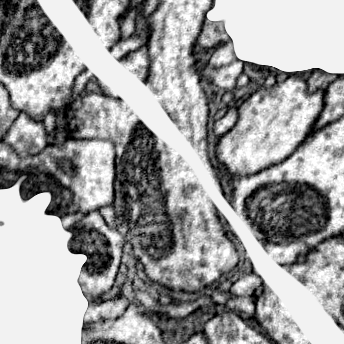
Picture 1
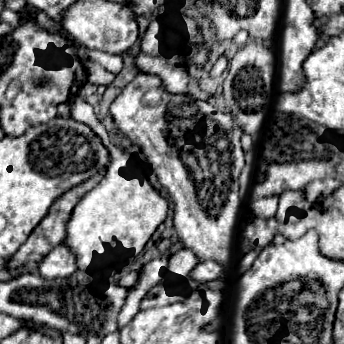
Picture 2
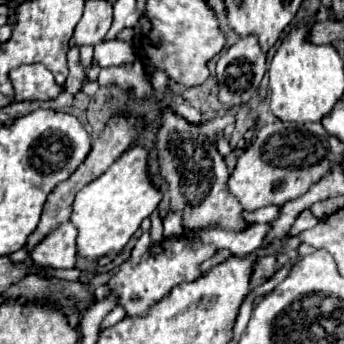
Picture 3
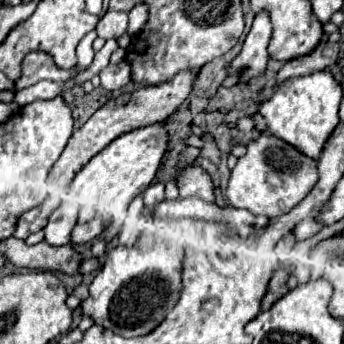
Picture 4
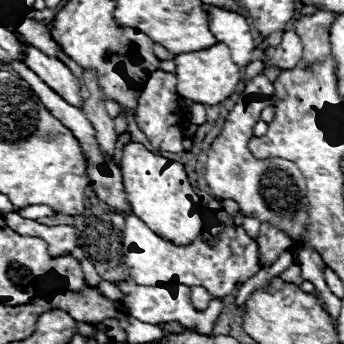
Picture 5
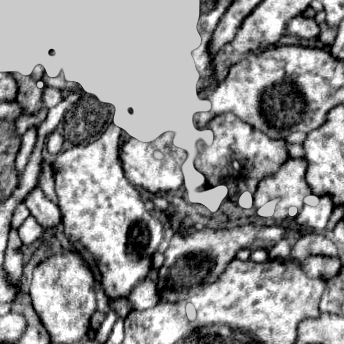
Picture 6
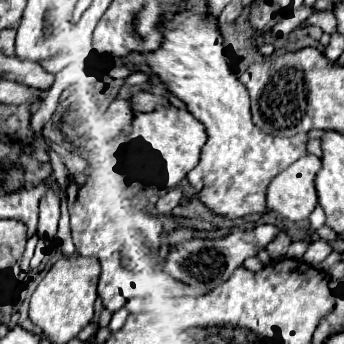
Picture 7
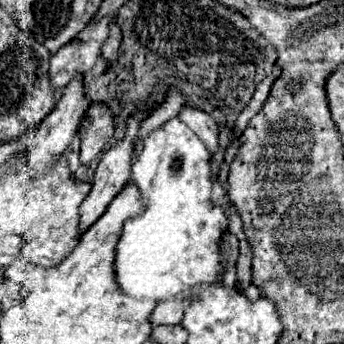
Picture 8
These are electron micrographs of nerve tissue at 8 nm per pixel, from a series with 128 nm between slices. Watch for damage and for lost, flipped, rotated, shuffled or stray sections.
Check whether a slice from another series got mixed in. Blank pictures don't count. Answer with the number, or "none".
8

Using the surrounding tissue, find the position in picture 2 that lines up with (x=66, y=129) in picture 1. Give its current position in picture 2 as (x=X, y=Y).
(x=260, y=207)

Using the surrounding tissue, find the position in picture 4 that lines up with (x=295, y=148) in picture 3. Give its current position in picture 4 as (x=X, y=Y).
(x=285, y=158)

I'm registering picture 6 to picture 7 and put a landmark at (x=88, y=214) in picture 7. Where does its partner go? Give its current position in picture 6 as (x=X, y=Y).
(x=85, y=200)

